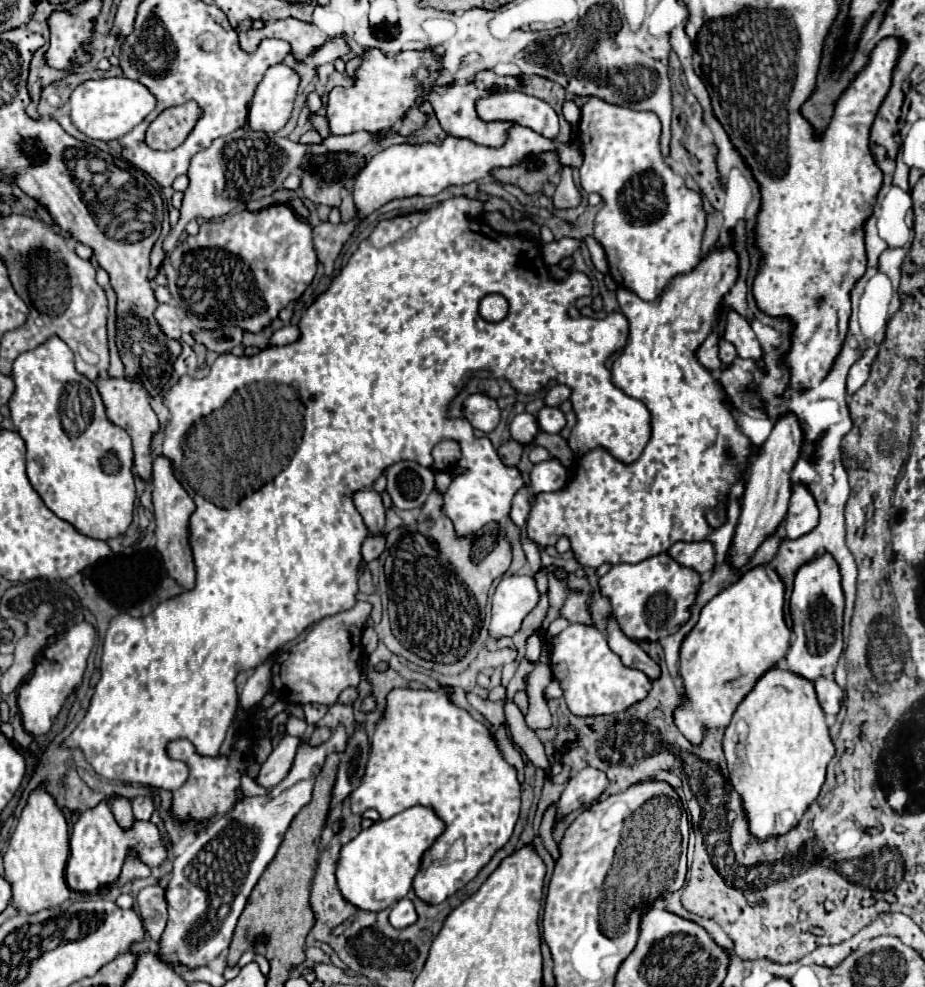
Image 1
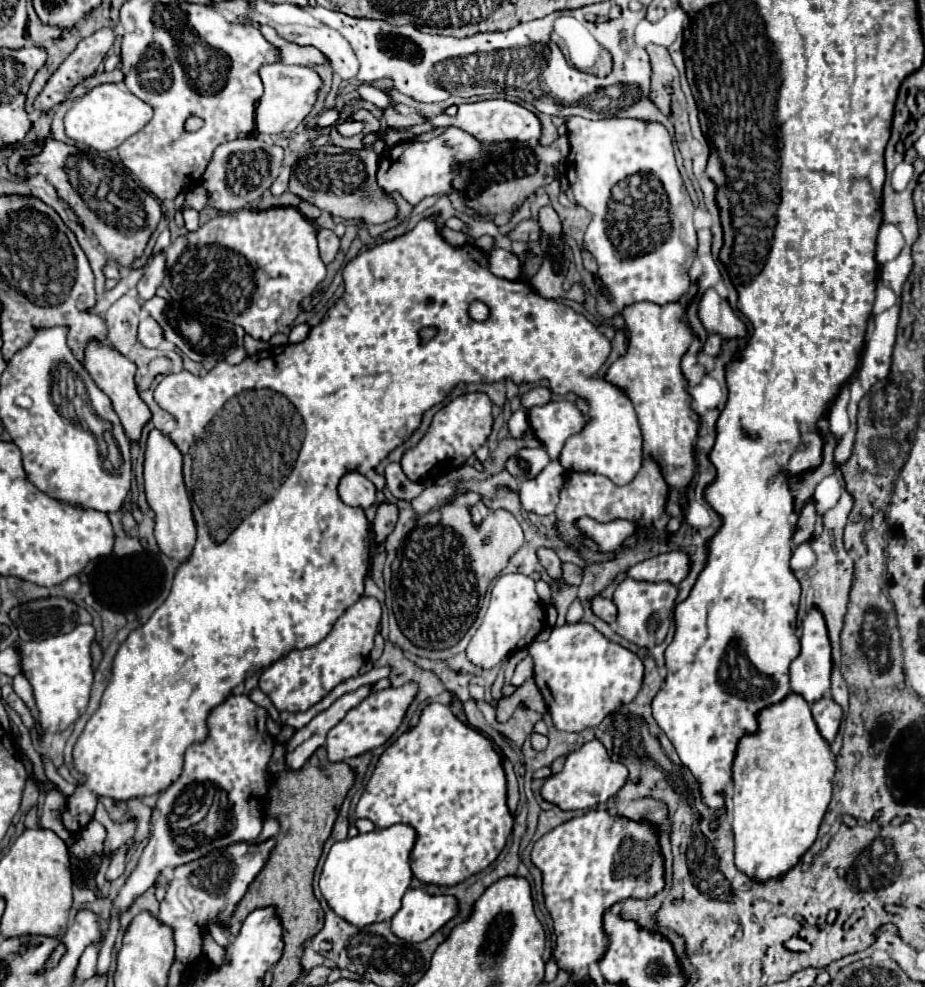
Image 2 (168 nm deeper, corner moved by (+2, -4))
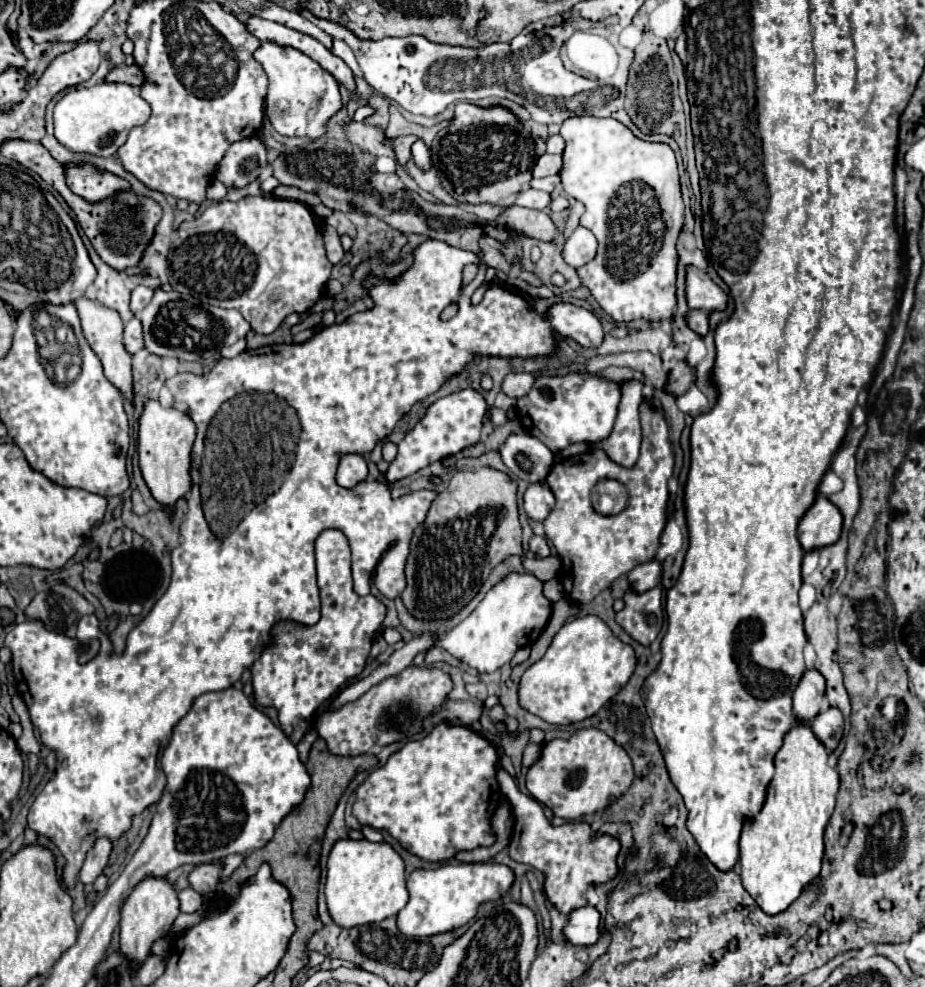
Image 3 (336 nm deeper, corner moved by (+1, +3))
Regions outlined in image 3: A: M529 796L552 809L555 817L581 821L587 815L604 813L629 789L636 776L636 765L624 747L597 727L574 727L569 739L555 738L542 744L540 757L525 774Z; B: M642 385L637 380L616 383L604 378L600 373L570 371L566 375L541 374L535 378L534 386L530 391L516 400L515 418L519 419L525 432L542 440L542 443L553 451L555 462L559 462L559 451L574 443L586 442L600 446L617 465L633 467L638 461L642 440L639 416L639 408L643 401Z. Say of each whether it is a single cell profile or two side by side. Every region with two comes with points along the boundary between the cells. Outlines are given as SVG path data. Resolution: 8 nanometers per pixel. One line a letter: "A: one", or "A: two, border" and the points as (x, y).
A: one
B: two, border (621, 384), (620, 400), (612, 429), (606, 438), (596, 444)

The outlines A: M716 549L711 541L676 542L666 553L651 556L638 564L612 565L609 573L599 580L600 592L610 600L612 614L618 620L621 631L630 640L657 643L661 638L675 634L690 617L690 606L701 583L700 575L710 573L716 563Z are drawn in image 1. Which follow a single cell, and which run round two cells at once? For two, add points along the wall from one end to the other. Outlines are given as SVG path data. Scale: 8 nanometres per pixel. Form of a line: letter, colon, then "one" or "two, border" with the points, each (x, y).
A: two, border (666, 553), (681, 565), (690, 567), (700, 574)

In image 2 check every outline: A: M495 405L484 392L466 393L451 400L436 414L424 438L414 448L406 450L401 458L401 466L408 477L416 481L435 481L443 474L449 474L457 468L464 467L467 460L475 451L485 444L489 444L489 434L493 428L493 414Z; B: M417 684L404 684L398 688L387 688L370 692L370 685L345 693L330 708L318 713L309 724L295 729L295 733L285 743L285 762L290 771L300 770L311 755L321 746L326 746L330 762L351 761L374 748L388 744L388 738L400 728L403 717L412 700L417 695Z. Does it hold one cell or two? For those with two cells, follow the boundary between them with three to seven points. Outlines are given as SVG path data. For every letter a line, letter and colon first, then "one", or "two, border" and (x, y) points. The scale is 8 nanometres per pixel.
A: one
B: two, border (370, 693), (326, 734), (325, 745)

